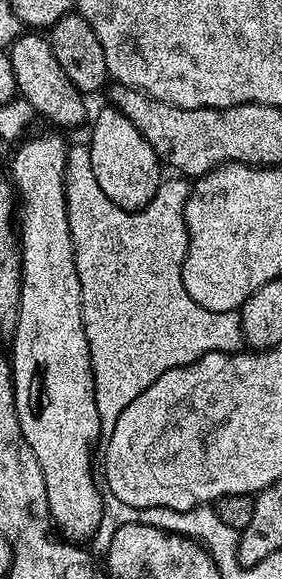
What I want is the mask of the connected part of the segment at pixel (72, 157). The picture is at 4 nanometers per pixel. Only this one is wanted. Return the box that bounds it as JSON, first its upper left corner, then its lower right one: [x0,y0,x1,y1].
[65,143,243,435]

